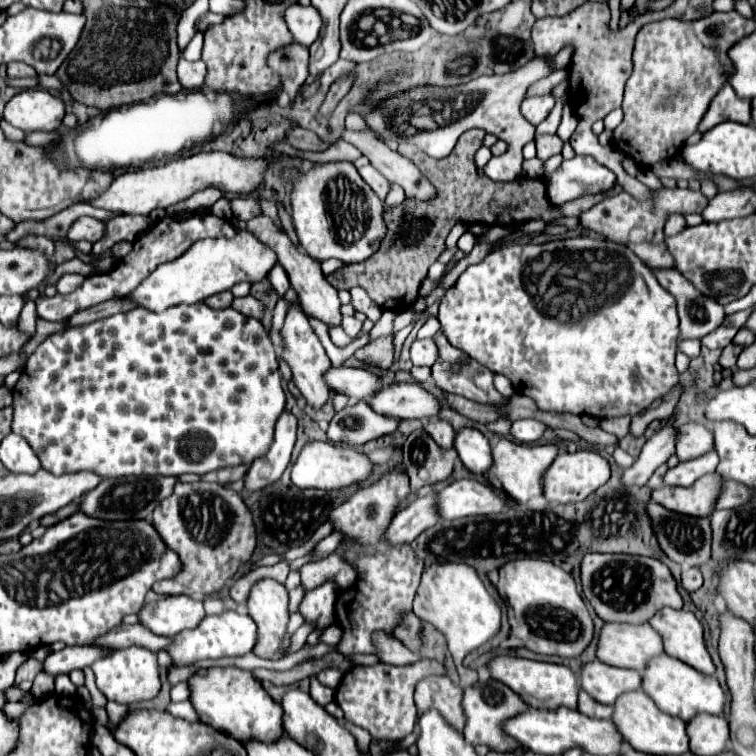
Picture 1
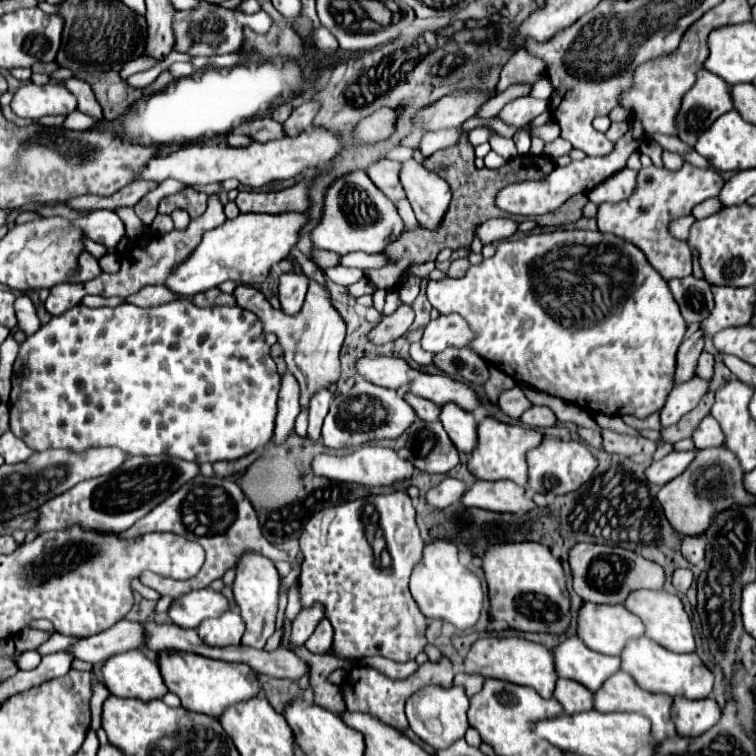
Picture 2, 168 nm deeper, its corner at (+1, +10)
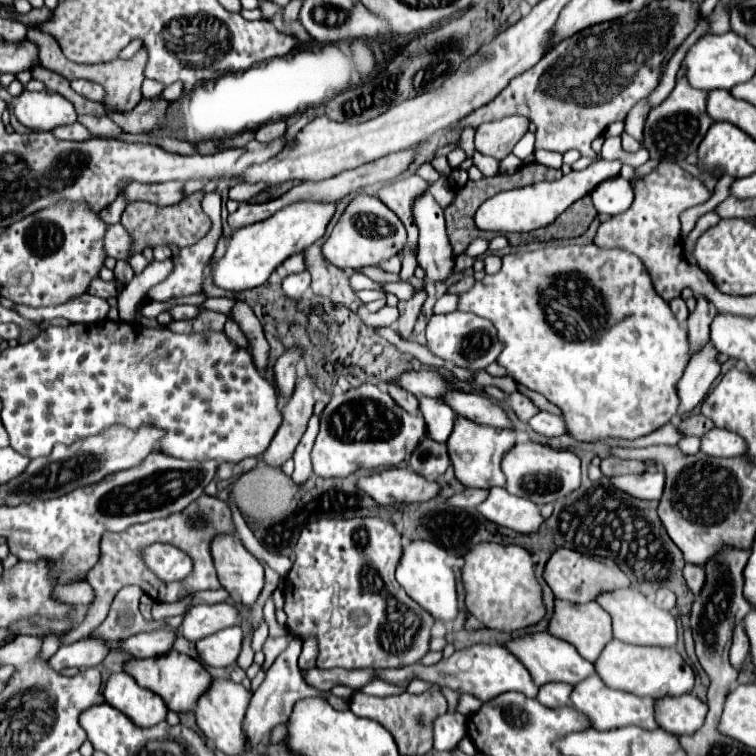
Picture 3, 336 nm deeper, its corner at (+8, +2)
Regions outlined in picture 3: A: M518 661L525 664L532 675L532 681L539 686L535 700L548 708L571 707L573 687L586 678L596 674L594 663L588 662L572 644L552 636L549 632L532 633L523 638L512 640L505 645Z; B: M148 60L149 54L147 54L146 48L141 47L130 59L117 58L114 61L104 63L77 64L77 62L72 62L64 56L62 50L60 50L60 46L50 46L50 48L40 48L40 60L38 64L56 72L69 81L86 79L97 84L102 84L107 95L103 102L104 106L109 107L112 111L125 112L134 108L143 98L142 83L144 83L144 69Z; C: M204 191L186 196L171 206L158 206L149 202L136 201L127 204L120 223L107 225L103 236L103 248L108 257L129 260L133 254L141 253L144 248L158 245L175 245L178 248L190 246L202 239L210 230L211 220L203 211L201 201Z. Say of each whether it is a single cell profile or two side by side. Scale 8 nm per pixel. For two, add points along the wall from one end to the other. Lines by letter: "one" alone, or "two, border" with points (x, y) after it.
A: two, border (539, 687), (543, 683), (550, 681), (565, 682), (572, 687)
B: one
C: two, border (120, 222), (130, 239), (129, 256)

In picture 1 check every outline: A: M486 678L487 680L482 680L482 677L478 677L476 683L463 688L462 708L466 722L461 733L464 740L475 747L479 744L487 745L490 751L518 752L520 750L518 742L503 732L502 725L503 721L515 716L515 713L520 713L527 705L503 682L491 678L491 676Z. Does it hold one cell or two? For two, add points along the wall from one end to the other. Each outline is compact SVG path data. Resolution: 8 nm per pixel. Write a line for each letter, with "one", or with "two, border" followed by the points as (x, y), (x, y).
A: one

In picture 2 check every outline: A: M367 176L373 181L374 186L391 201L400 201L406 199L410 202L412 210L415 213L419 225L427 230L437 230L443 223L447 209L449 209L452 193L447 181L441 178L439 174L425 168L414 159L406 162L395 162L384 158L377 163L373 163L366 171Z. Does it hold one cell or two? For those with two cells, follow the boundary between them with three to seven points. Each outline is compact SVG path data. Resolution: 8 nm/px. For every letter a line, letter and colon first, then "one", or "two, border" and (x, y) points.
A: two, border (402, 163), (399, 180), (406, 198)

